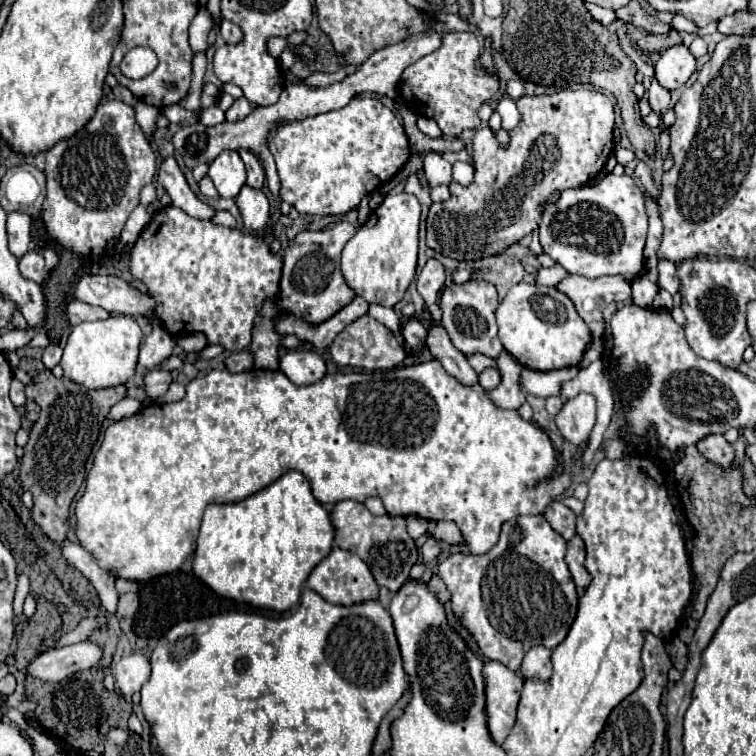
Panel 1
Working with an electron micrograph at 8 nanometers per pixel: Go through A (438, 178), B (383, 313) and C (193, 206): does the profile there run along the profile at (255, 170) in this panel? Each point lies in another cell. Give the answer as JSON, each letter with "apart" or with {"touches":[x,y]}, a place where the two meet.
{"A":"apart","B":"apart","C":"apart"}

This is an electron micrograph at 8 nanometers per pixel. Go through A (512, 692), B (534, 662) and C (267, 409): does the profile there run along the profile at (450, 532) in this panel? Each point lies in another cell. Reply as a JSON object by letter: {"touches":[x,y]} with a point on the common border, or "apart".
{"A":"apart","B":"apart","C":{"touches":[455,524]}}

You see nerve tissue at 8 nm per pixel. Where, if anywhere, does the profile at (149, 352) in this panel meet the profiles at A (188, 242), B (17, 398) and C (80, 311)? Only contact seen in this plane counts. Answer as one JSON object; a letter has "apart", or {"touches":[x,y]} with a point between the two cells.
{"A":{"touches":[167,330]},"B":"apart","C":"apart"}

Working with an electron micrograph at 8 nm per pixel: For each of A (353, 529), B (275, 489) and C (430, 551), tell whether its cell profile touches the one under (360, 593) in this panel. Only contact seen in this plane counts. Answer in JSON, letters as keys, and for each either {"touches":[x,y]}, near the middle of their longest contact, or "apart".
{"A":{"touches":[361,560]},"B":{"touches":[317,564]},"C":"apart"}

